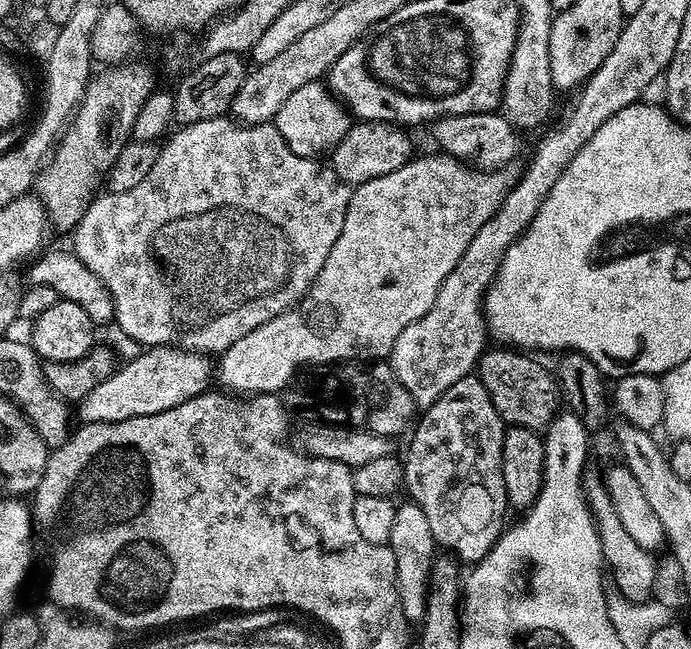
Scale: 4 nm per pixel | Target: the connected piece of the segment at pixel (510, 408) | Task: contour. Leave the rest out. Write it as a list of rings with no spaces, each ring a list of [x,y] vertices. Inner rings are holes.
[[[511,346],[489,347],[480,358],[478,375],[482,386],[486,386],[486,394],[490,394],[490,402],[494,402],[494,410],[498,410],[505,425],[544,430],[561,411],[561,383],[551,367],[543,368],[532,356],[535,355],[525,354]]]

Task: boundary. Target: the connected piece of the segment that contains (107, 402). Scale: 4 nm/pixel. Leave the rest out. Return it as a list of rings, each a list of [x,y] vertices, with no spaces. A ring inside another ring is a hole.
[[[165,346],[163,348],[145,347],[139,356],[121,363],[110,378],[98,382],[86,398],[79,401],[80,420],[85,424],[94,422],[122,422],[126,418],[142,418],[146,414],[162,414],[162,410],[171,410],[173,406],[182,406],[182,402],[190,402],[198,394],[209,391],[208,379],[214,376],[214,360],[203,352],[192,352],[188,348]]]

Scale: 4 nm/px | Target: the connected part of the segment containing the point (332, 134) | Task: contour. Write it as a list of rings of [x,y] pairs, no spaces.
[[[317,82],[294,90],[294,94],[282,102],[274,123],[278,134],[286,138],[286,146],[290,146],[294,154],[320,158],[323,152],[324,155],[330,154],[336,149],[354,120],[347,107],[323,83]]]

